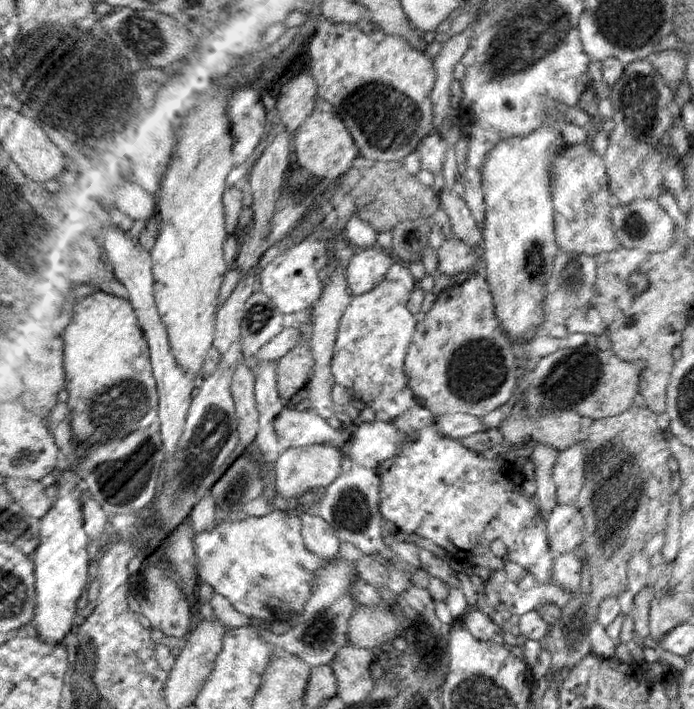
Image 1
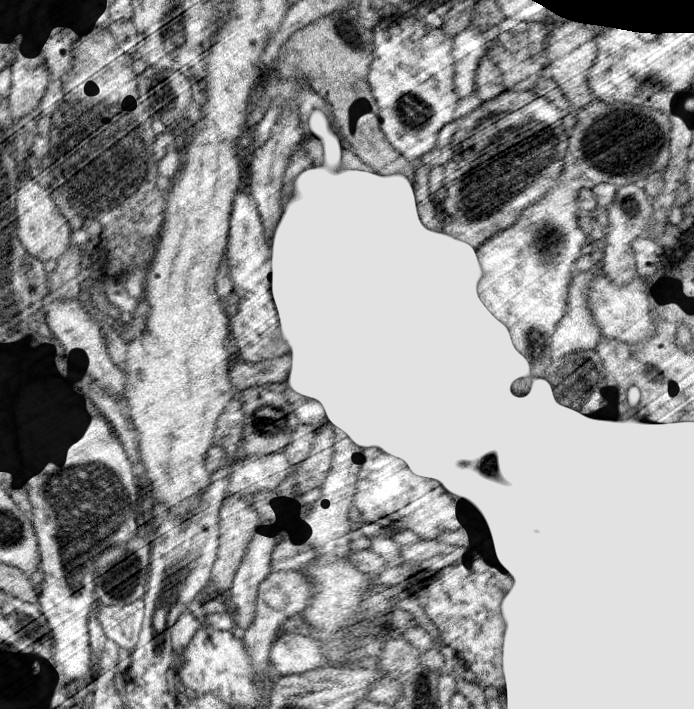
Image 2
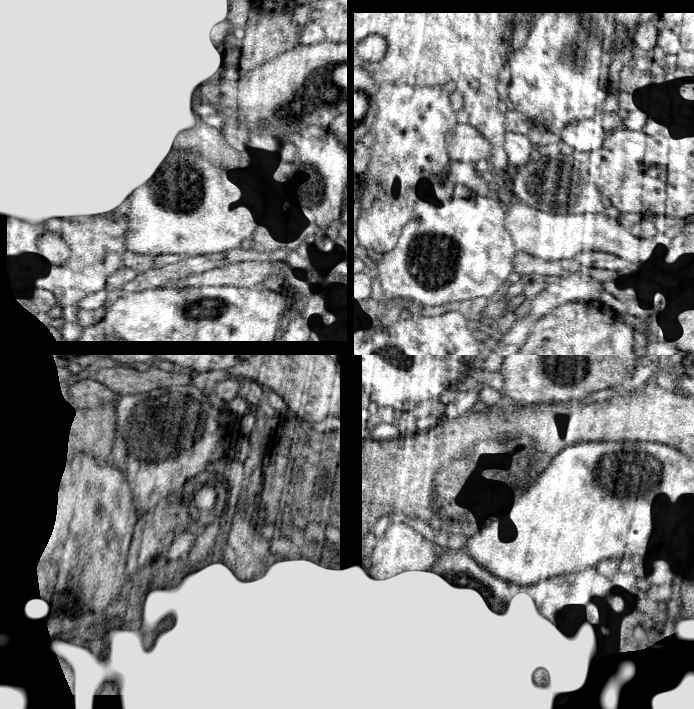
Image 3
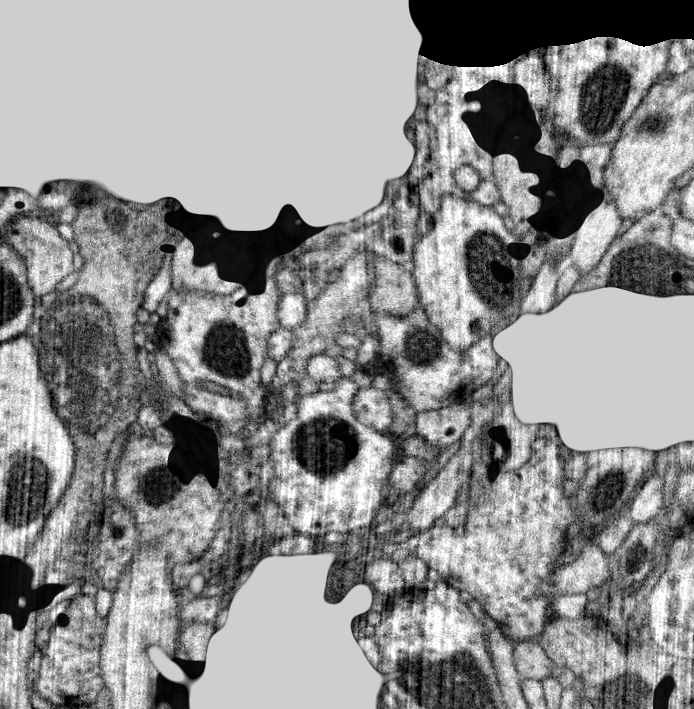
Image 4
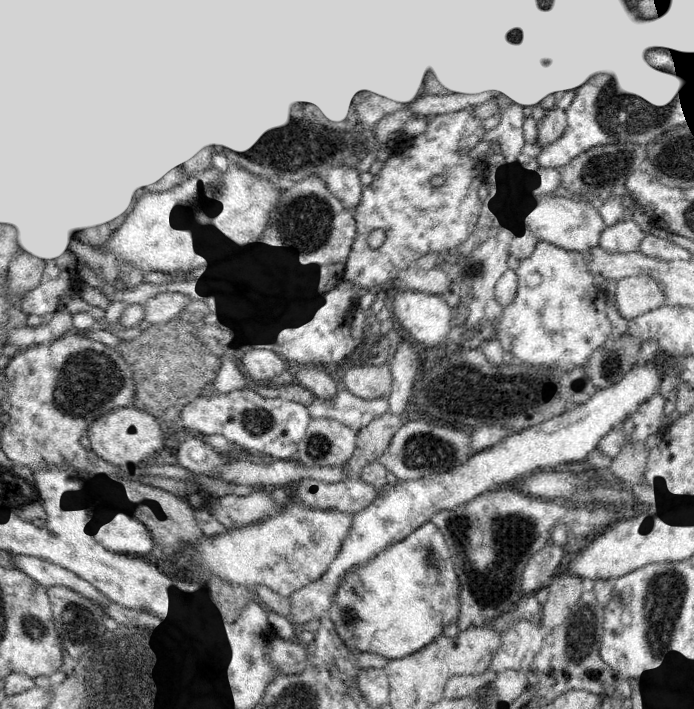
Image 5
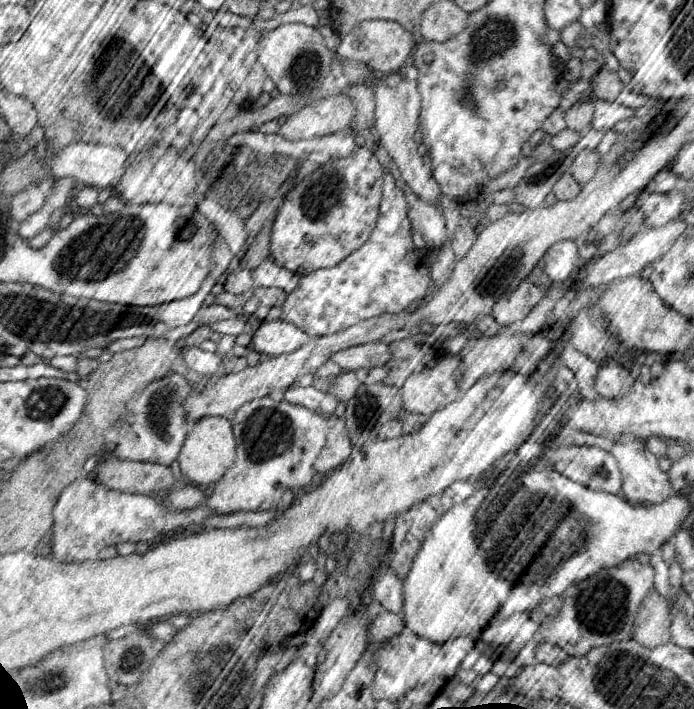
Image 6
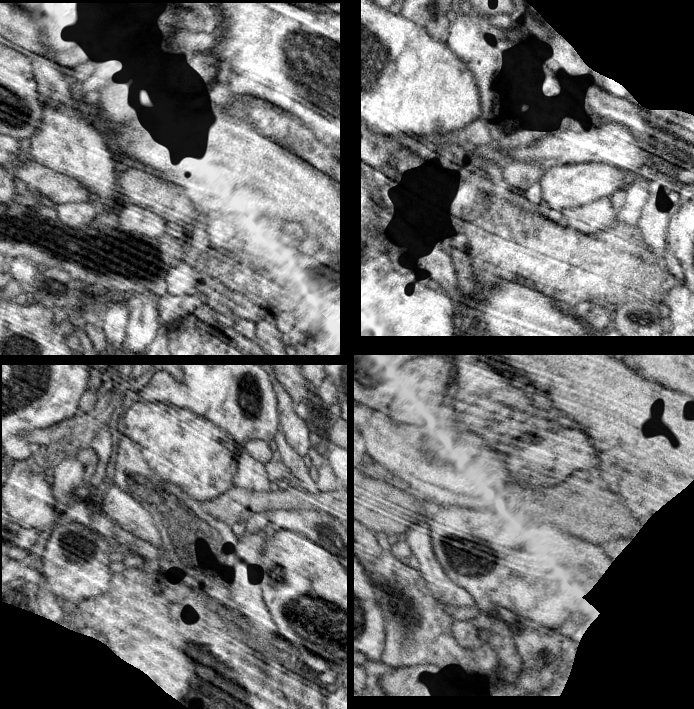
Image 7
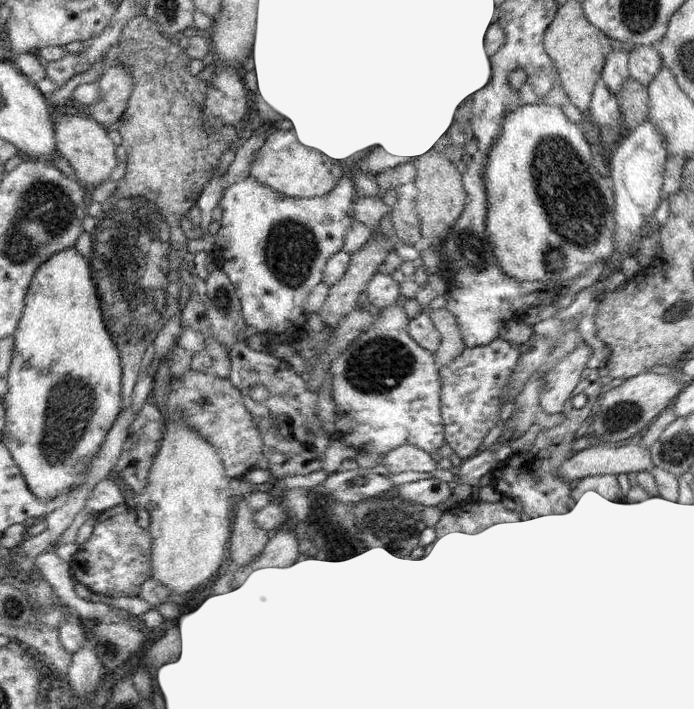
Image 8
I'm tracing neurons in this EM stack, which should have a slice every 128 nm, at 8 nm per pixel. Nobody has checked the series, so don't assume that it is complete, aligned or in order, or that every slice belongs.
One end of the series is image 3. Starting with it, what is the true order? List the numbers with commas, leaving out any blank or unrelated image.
3, 4, 8, 7, 6, 2, 1, 5

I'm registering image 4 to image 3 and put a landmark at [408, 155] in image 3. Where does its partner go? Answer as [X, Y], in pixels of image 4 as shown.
[428, 469]

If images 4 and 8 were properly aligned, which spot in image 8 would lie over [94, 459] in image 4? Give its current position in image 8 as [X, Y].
[134, 379]

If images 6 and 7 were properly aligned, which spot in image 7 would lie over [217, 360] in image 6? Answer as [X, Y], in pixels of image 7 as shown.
[334, 469]

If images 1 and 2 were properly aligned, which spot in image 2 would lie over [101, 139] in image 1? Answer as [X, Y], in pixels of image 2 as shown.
[104, 208]

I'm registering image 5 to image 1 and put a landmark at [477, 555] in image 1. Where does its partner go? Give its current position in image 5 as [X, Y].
[487, 153]

